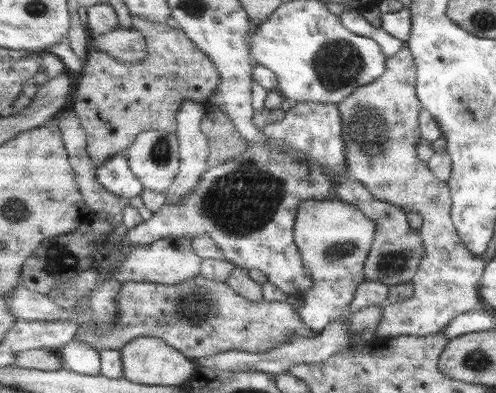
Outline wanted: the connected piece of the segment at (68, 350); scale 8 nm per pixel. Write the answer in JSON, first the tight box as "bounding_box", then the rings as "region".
{"bounding_box":[60,340,100,376],"region":[[[71,340],[60,350],[63,369],[97,376],[100,374],[99,351],[82,340]]]}

